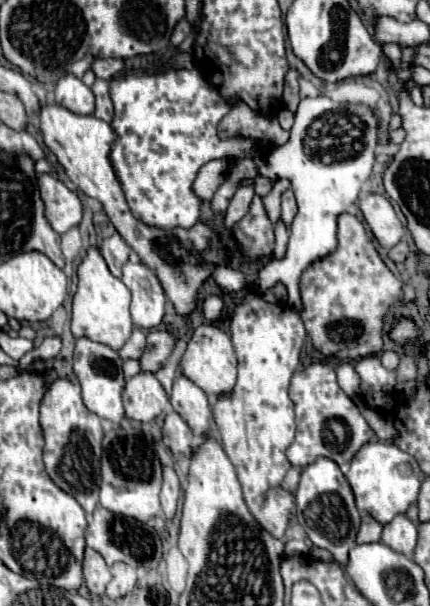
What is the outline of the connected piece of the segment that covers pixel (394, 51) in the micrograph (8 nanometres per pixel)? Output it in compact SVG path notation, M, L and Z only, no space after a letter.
M384 44L382 48L384 48L384 54L390 58L394 72L398 72L398 70L400 70L400 56L402 56L400 46L398 46L398 44Z

